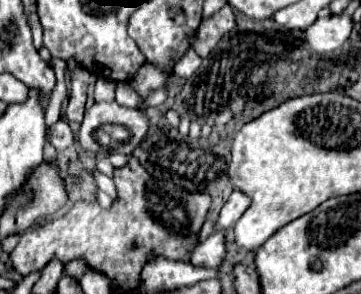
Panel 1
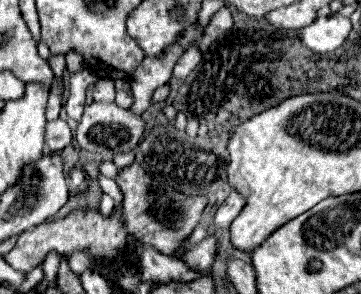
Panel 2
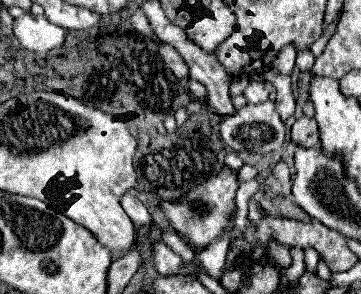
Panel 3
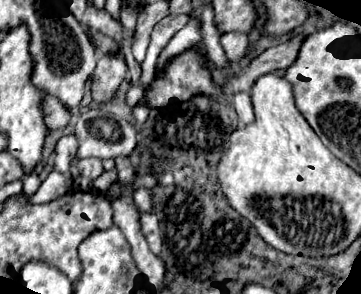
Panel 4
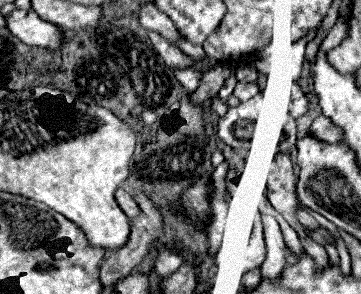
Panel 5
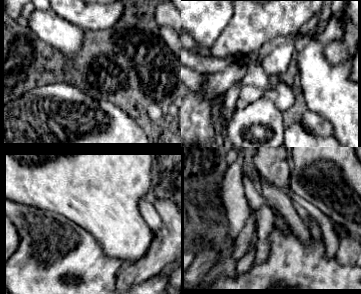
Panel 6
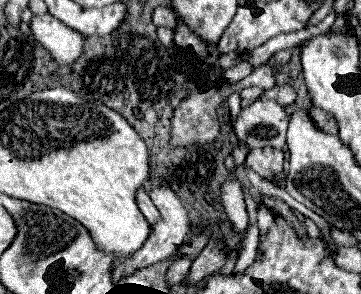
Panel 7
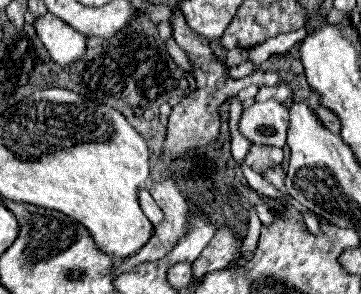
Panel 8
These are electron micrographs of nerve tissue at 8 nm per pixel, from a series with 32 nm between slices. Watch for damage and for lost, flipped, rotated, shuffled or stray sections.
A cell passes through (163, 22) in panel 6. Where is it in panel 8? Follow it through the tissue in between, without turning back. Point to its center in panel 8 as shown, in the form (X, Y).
(160, 14)

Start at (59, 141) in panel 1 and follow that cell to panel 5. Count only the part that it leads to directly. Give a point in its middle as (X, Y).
(321, 130)

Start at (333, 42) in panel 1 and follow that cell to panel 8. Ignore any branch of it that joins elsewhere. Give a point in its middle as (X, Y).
(65, 46)

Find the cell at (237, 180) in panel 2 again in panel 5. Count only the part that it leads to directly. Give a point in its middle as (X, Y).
(43, 145)

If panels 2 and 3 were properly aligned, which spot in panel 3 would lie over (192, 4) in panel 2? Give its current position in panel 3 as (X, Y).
(168, 4)

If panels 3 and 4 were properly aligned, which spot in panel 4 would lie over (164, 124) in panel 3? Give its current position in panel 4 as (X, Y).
(187, 175)

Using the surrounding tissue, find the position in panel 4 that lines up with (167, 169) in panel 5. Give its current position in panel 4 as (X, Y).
(191, 123)

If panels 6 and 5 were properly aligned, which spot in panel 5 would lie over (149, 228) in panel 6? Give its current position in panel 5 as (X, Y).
(130, 217)

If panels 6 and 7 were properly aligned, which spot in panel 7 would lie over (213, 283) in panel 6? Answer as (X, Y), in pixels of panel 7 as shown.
(210, 288)

